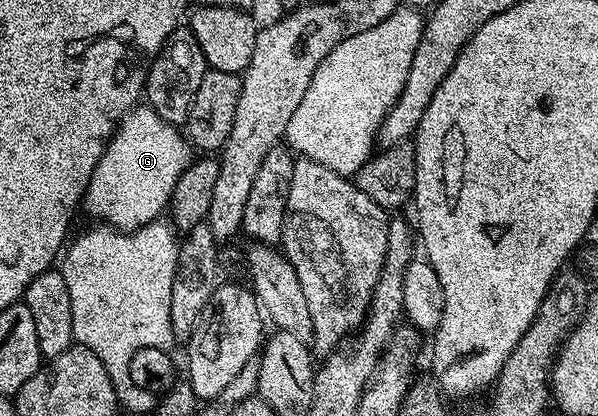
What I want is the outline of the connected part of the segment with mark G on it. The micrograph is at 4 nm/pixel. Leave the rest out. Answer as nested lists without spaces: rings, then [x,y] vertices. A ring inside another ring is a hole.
[[[135,106],[127,112],[125,118],[118,123],[114,137],[107,140],[106,149],[96,162],[96,170],[92,170],[92,178],[88,182],[88,190],[84,197],[84,212],[95,216],[95,221],[103,225],[117,228],[120,232],[134,232],[145,224],[159,219],[158,211],[165,209],[170,203],[170,190],[178,175],[192,163],[192,145],[175,125],[164,122],[160,114],[149,106]]]

